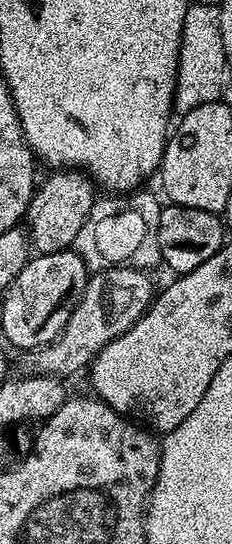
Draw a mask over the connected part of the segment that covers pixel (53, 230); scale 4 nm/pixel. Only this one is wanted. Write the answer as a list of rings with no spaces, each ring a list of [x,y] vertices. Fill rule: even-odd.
[[[57,168],[50,174],[53,175],[42,186],[40,183],[34,189],[33,198],[29,201],[29,211],[23,219],[32,249],[37,254],[70,249],[76,243],[79,228],[83,228],[95,201],[95,183],[84,169]]]

